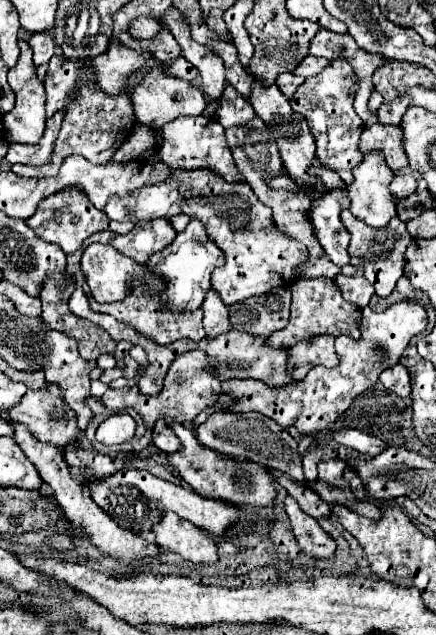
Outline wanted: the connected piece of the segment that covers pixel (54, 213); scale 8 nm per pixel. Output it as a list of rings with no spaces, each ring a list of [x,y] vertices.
[[[67,188],[65,192],[57,192],[45,200],[41,200],[37,212],[27,220],[27,226],[35,230],[35,234],[51,244],[57,244],[63,248],[65,254],[71,254],[75,250],[81,248],[83,240],[89,238],[95,232],[103,232],[103,230],[111,230],[115,234],[125,234],[133,230],[133,222],[113,222],[109,220],[101,210],[93,208],[93,204],[87,200],[85,194],[81,194],[79,190]]]

